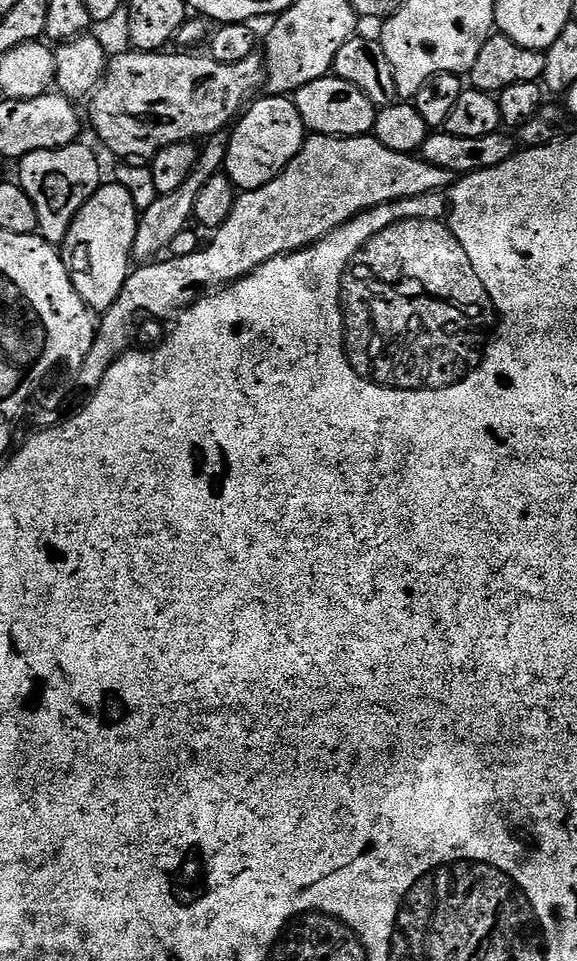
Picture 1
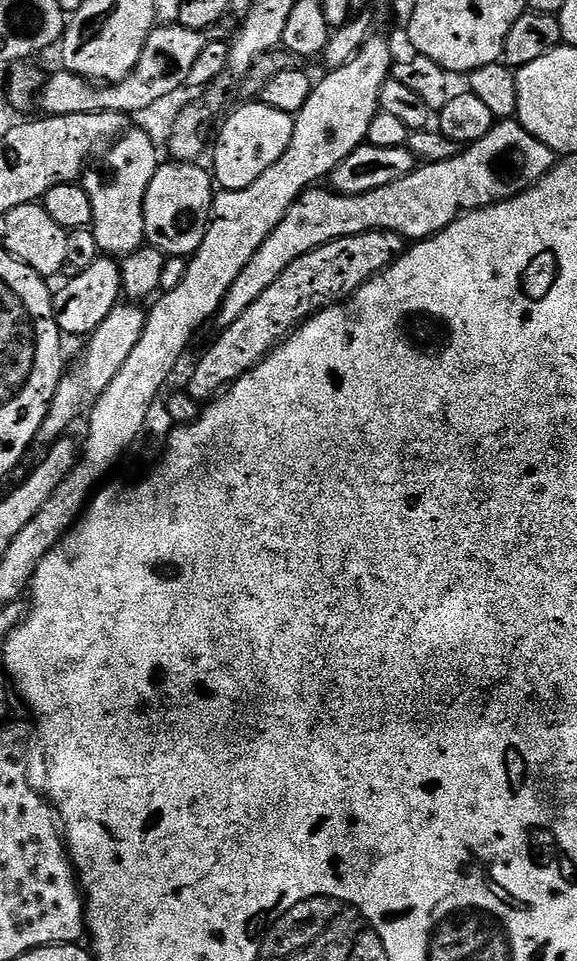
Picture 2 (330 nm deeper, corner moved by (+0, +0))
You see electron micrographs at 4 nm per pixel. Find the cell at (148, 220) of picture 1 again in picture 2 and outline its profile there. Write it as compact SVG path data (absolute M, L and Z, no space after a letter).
M120 302L106 318L102 318L100 325L90 333L84 348L84 357L80 360L80 368L69 367L60 380L58 390L48 407L46 418L42 426L38 426L35 447L40 450L47 449L54 441L60 439L69 431L68 427L76 419L83 417L94 406L94 402L114 382L114 377L118 370L122 370L122 365L126 363L126 358L130 358L134 346L138 346L138 338L142 338L144 320L146 312L139 303Z

